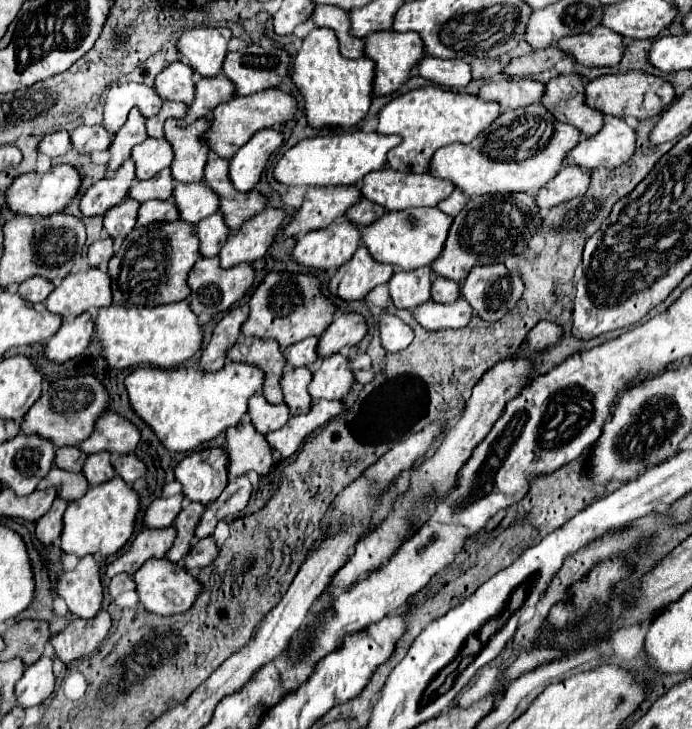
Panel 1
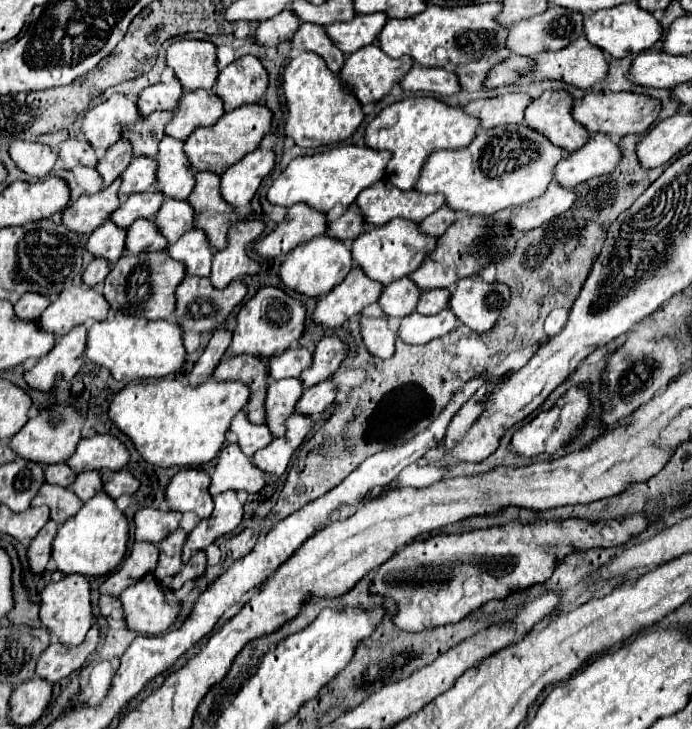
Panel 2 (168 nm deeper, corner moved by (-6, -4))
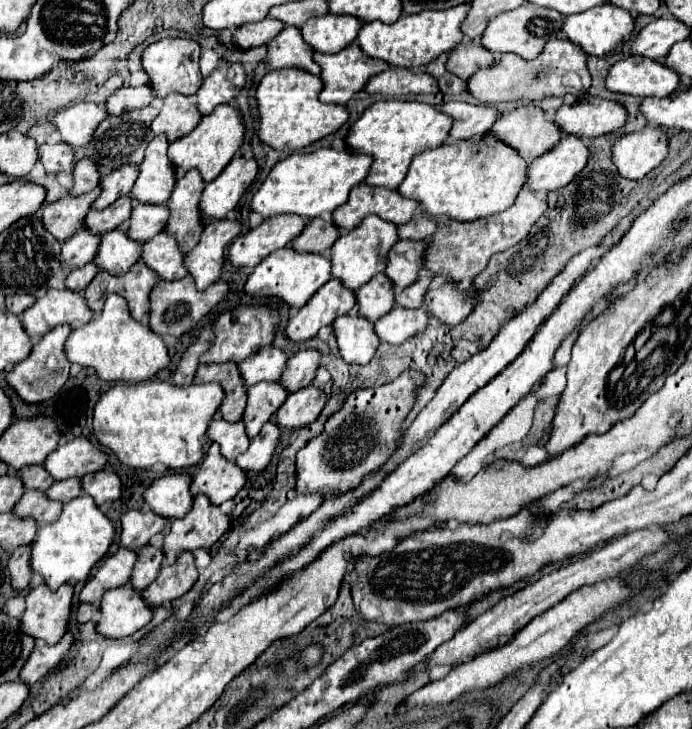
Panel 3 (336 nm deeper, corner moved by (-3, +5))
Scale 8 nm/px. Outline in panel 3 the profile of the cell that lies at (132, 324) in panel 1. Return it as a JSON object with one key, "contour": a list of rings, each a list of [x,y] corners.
{"contour":[[[110,294],[102,314],[96,314],[92,322],[72,330],[66,340],[66,356],[70,362],[92,366],[102,380],[124,382],[150,380],[158,370],[170,364],[170,354],[164,338],[156,334],[148,324],[134,320],[128,310],[128,302],[120,294]]]}

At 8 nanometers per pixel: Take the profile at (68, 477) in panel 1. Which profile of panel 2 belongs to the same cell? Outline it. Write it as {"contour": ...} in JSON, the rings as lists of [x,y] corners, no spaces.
{"contour":[[[43,483],[43,487],[39,489],[39,493],[31,501],[31,505],[33,507],[47,505],[51,509],[51,519],[57,525],[63,525],[71,515],[75,515],[83,507],[83,501],[79,503],[77,495],[73,491],[69,491],[67,487],[57,487],[57,485]]]}

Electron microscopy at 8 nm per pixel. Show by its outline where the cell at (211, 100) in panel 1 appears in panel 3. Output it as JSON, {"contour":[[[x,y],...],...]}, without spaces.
{"contour":[[[172,92],[166,96],[160,114],[152,120],[154,134],[166,134],[170,142],[190,134],[196,124],[202,120],[200,110],[196,108],[194,96]]]}

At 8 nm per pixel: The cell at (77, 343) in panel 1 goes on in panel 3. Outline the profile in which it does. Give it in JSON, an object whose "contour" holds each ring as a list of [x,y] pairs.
{"contour":[[[56,326],[56,330],[50,330],[30,352],[28,358],[18,362],[8,374],[8,384],[18,392],[18,396],[26,402],[44,402],[52,398],[68,380],[70,376],[70,362],[64,354],[64,344],[68,340],[68,334],[72,332],[70,326]]]}

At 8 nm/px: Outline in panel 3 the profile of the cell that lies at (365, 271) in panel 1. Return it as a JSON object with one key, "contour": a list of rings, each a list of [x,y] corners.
{"contour":[[[332,278],[312,296],[312,302],[306,302],[290,318],[286,334],[294,342],[314,338],[322,326],[332,324],[338,316],[348,314],[354,306],[356,306],[354,290],[346,288],[342,280]]]}

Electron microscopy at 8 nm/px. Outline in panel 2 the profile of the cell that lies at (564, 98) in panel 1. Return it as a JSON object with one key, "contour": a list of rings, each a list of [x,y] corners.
{"contour":[[[545,91],[525,109],[525,125],[543,131],[551,143],[565,151],[575,151],[587,143],[589,131],[583,131],[571,117],[573,97],[567,91]]]}

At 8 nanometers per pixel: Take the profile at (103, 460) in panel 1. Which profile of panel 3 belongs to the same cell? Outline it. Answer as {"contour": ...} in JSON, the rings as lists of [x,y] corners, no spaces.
{"contour":[[[68,478],[68,480],[58,480],[48,488],[50,498],[60,500],[60,502],[70,502],[76,496],[82,494],[82,480],[80,478]]]}

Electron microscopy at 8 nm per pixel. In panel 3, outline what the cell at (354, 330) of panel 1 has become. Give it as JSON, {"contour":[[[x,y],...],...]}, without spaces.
{"contour":[[[306,348],[306,350],[296,352],[288,360],[284,376],[280,376],[280,382],[286,386],[288,392],[308,386],[316,376],[320,360],[322,360],[322,354],[316,348]]]}

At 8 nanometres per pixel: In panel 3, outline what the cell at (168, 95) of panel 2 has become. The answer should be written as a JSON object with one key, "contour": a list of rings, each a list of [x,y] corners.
{"contour":[[[150,84],[138,86],[138,88],[118,88],[106,102],[106,108],[110,114],[124,114],[134,108],[142,108],[152,104],[156,98],[156,90]]]}

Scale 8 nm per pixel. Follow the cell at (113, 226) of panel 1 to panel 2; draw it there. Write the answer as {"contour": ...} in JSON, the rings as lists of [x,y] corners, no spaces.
{"contour":[[[105,221],[105,225],[97,227],[89,235],[85,247],[93,257],[107,259],[111,265],[115,265],[125,251],[125,235],[125,229],[119,229],[115,223]]]}

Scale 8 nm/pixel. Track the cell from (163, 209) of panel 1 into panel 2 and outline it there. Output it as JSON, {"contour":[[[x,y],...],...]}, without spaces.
{"contour":[[[137,219],[131,227],[127,227],[125,253],[137,255],[139,251],[163,251],[165,247],[167,239],[157,233],[155,223],[151,219]]]}

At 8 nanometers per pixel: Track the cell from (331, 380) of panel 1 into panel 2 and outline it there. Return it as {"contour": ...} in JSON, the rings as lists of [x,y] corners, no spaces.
{"contour":[[[321,381],[311,389],[305,389],[301,399],[297,401],[295,411],[301,415],[317,415],[323,413],[329,405],[333,405],[333,399],[337,395],[337,387],[333,381]]]}

